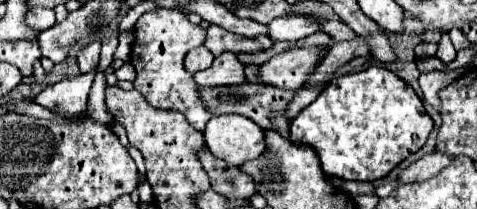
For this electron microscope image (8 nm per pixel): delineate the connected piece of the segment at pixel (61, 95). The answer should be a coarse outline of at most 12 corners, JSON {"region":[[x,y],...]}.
{"region":[[96,72],[50,84],[34,98],[66,116],[86,112]]}

